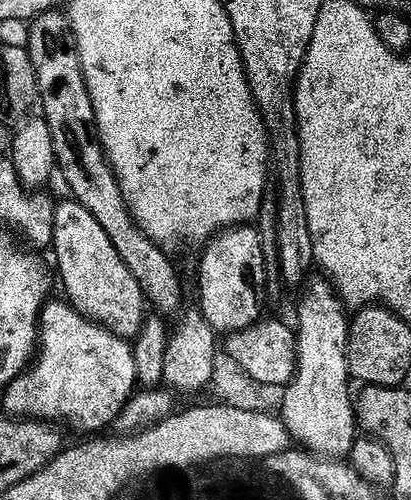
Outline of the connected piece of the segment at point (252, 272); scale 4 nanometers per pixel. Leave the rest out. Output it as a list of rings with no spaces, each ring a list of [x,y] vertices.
[[[237,227],[219,234],[203,250],[198,305],[217,335],[242,333],[257,324],[255,321],[259,319],[260,308],[266,300],[262,279],[267,275],[260,239],[260,230],[256,227]]]

